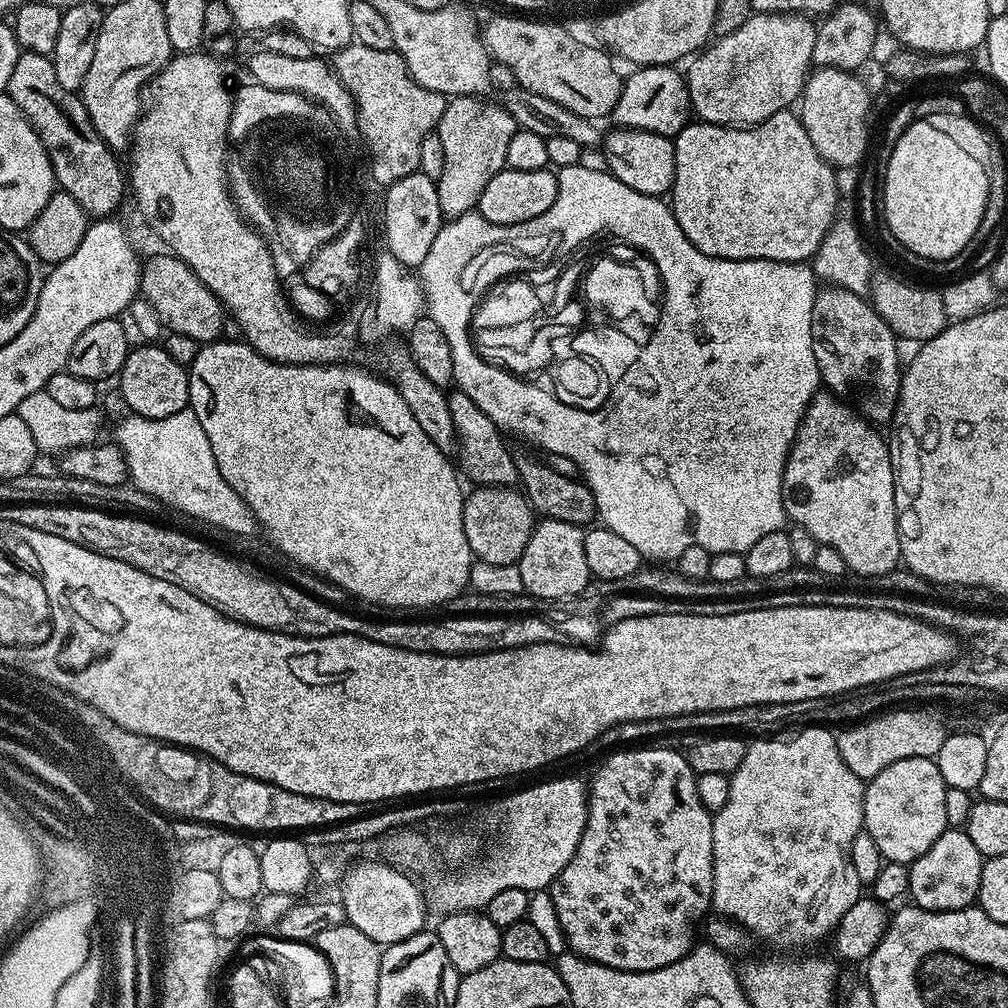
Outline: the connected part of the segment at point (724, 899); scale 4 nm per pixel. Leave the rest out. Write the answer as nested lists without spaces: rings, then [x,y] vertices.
[[[808,726],[797,736],[789,740],[768,740],[772,738],[756,738],[748,744],[746,758],[742,758],[742,766],[730,777],[730,798],[722,810],[714,813],[712,818],[712,869],[714,870],[714,886],[712,887],[712,908],[721,917],[741,924],[753,937],[769,940],[780,948],[804,948],[807,944],[816,944],[820,939],[831,937],[838,926],[842,914],[854,906],[862,895],[862,885],[858,882],[858,873],[854,871],[854,862],[850,862],[850,846],[854,846],[854,838],[864,827],[864,789],[865,781],[859,780],[850,768],[842,762],[842,754],[838,754],[836,732],[828,726]]]

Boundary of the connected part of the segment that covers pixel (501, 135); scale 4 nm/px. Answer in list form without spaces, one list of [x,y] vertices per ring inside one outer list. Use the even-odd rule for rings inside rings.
[[[483,95],[454,96],[445,103],[444,113],[440,119],[438,134],[442,138],[442,174],[437,178],[438,206],[442,206],[445,217],[455,218],[467,216],[480,203],[482,190],[486,190],[486,182],[494,178],[494,174],[504,171],[506,167],[506,146],[510,146],[510,138],[518,130],[516,120],[504,107],[503,103],[484,100]]]

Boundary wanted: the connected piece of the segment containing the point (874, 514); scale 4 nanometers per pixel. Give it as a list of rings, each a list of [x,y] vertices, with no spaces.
[[[818,394],[808,403],[804,417],[800,423],[800,429],[796,435],[792,449],[788,452],[788,461],[782,474],[782,502],[784,503],[784,515],[795,527],[806,530],[816,539],[817,545],[825,544],[838,554],[842,554],[842,562],[846,562],[849,573],[855,575],[880,575],[894,570],[900,563],[900,539],[898,538],[898,526],[896,525],[896,503],[894,502],[894,470],[892,469],[892,454],[887,439],[879,436],[877,429],[869,424],[855,408],[845,401],[831,395]]]

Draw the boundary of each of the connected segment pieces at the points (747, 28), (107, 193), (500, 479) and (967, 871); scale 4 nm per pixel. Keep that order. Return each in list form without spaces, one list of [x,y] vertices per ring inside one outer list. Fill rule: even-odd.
[[[757,12],[729,36],[713,39],[691,61],[693,64],[686,71],[688,97],[693,113],[706,124],[751,126],[791,109],[804,91],[804,82],[812,64],[817,25],[811,22],[807,15],[795,12]]]
[[[21,51],[18,62],[14,65],[14,75],[10,77],[7,94],[22,110],[22,114],[32,123],[46,154],[50,158],[50,166],[56,175],[59,191],[70,194],[78,206],[89,218],[108,218],[120,204],[120,195],[126,192],[126,172],[120,169],[117,155],[104,145],[104,139],[94,130],[90,122],[90,114],[84,101],[74,92],[68,92],[58,82],[58,74],[54,74],[51,56]]]
[[[459,390],[448,392],[448,405],[450,406],[450,418],[454,418],[454,430],[456,431],[456,446],[459,467],[464,467],[463,475],[473,480],[476,486],[509,487],[520,484],[520,475],[516,469],[514,452],[504,445],[505,433],[490,418],[486,418],[485,412],[478,410],[474,402],[466,393]]]
[[[945,828],[938,842],[934,842],[934,846],[930,846],[930,850],[909,867],[908,896],[915,907],[931,912],[949,912],[970,908],[977,903],[985,857],[981,856],[978,846],[970,842],[968,833],[956,828]]]

